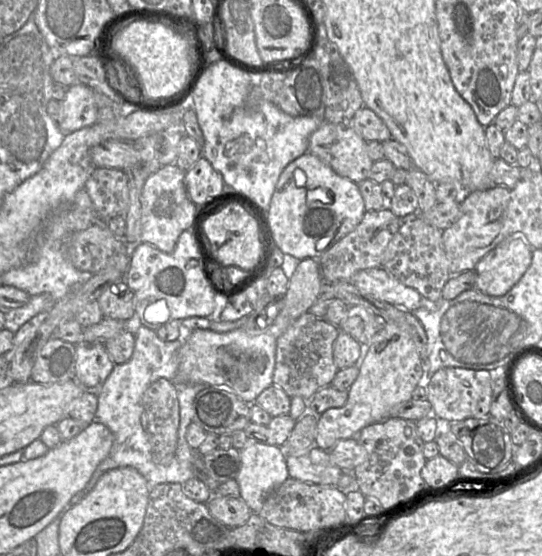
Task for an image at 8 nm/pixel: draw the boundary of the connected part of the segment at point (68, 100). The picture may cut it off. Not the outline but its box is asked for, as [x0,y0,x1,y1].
[57,82,98,133]

